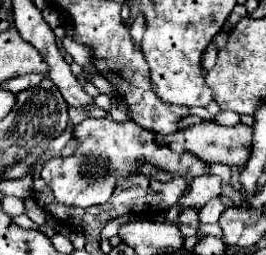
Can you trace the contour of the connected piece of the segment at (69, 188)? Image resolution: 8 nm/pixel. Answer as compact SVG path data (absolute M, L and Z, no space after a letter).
M86 118L74 128L74 138L80 142L76 152L68 158L52 158L42 168L42 180L52 188L58 202L66 206L88 208L94 204L106 204L112 196L112 188L118 176L128 176L140 170L136 160L144 156L146 162L156 164L160 170L168 170L180 176L200 176L206 174L206 164L188 154L174 152L166 146L154 142L154 132L134 124L134 122L114 122L110 118Z

